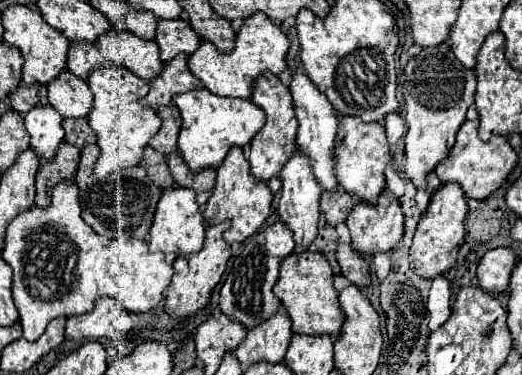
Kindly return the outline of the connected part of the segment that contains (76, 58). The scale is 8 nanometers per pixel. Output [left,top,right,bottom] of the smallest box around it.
[67,41,105,79]

